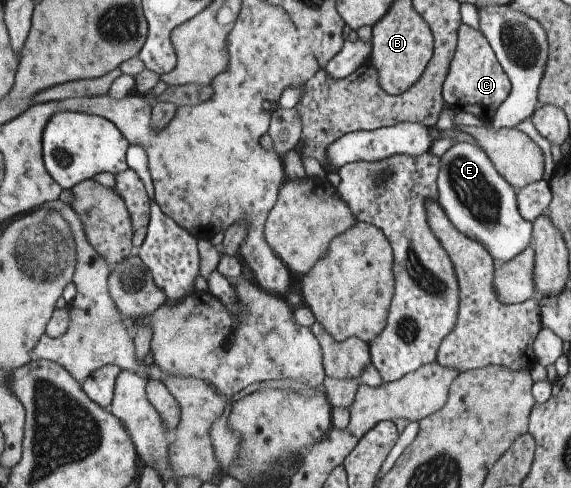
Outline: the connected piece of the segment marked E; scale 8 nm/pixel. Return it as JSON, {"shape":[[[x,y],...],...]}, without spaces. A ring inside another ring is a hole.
{"shape":[[[455,143],[438,159],[438,203],[461,234],[480,242],[497,263],[511,260],[527,245],[533,244],[533,225],[520,215],[517,190],[497,172],[479,145]]]}

